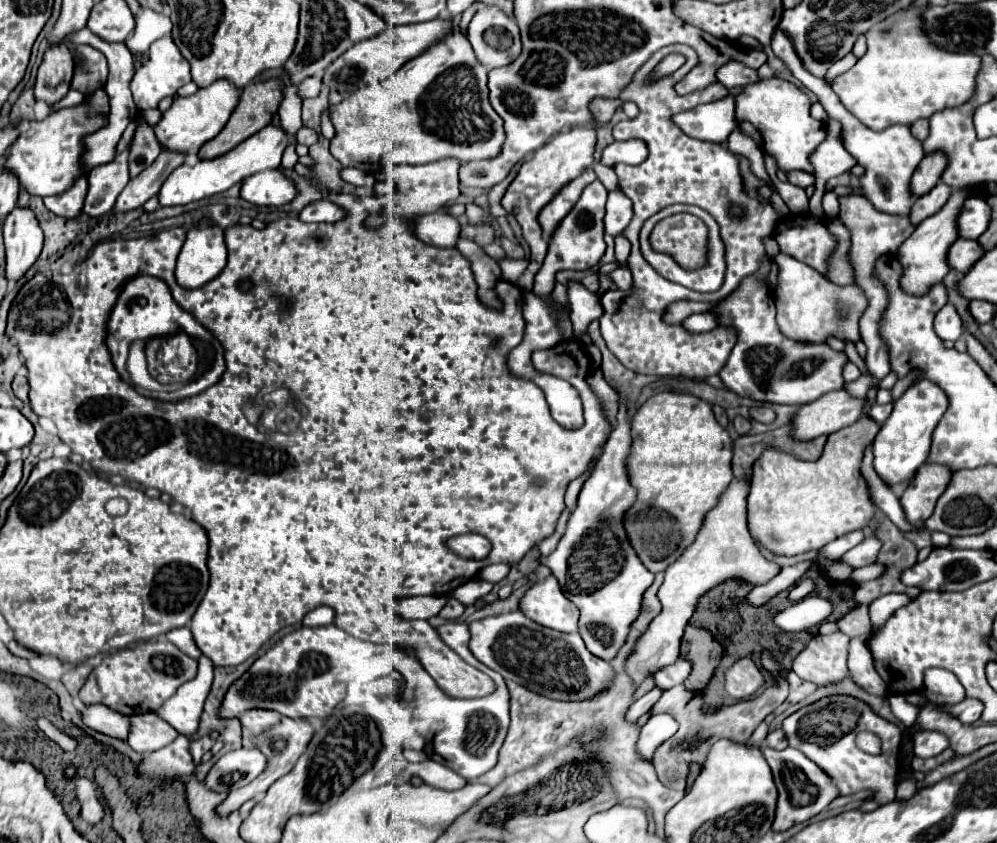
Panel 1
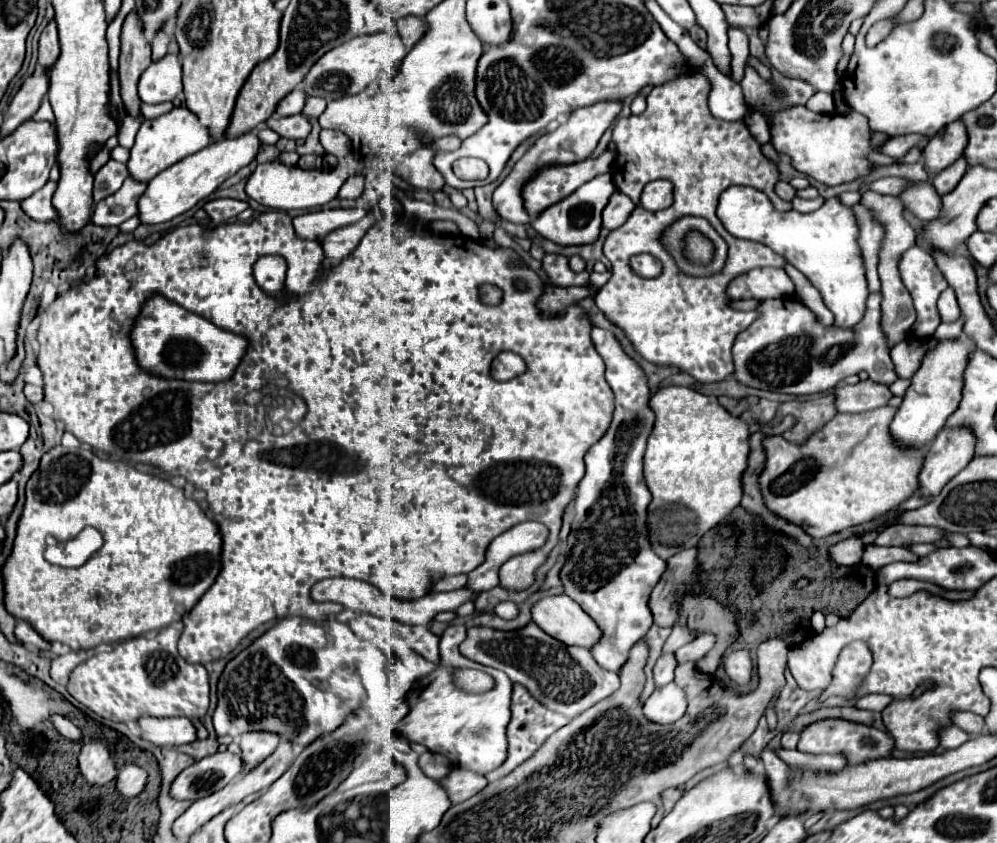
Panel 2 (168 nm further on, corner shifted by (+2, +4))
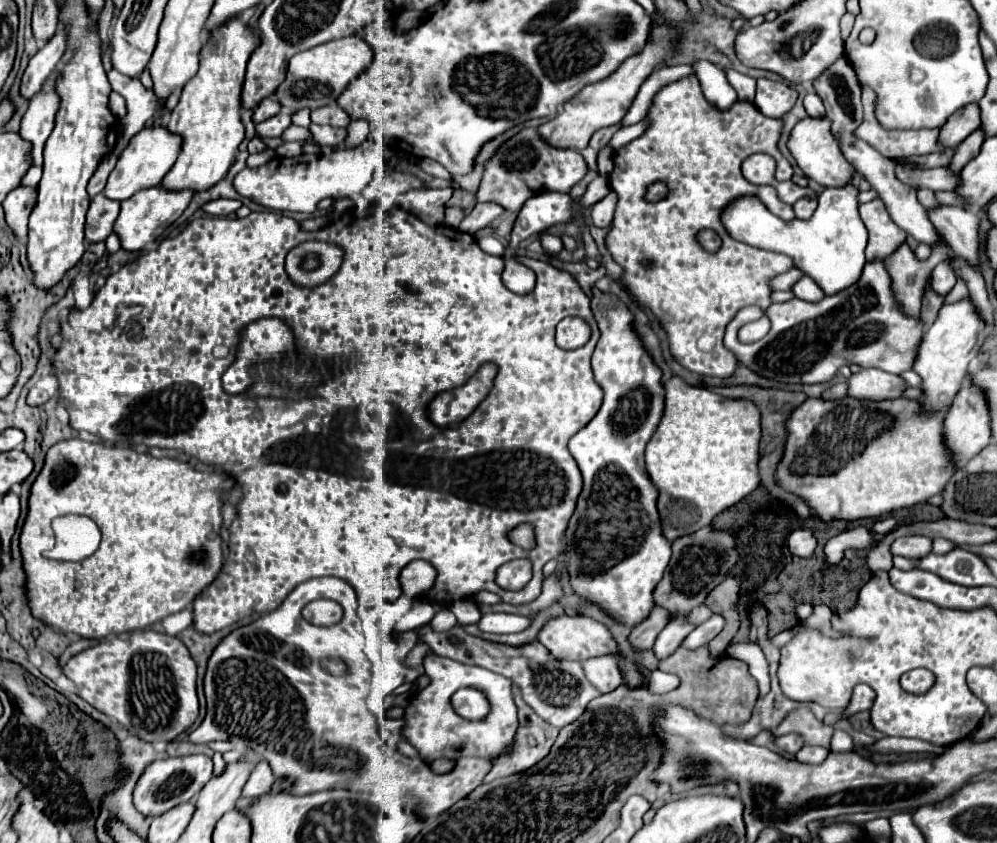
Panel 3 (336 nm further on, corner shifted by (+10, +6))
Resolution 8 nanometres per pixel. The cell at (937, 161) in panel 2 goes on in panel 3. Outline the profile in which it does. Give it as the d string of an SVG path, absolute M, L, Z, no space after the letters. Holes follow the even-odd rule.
M970 103L958 113L954 113L946 125L940 129L940 141L946 147L956 147L962 139L966 139L972 131L980 127L980 107L978 103Z

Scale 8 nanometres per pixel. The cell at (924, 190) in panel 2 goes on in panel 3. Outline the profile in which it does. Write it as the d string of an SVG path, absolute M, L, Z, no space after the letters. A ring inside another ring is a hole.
M938 207L928 211L932 225L946 237L950 249L956 257L972 265L974 269L980 267L980 217L978 213L966 211L962 207Z

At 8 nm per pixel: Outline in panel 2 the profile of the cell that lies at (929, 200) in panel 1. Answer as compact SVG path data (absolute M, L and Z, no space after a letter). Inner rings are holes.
M958 159L954 165L950 165L944 171L940 171L932 179L932 185L934 185L936 193L938 195L946 195L948 191L952 191L958 185L958 181L962 179L964 173L966 173L966 161L962 161L962 159Z

